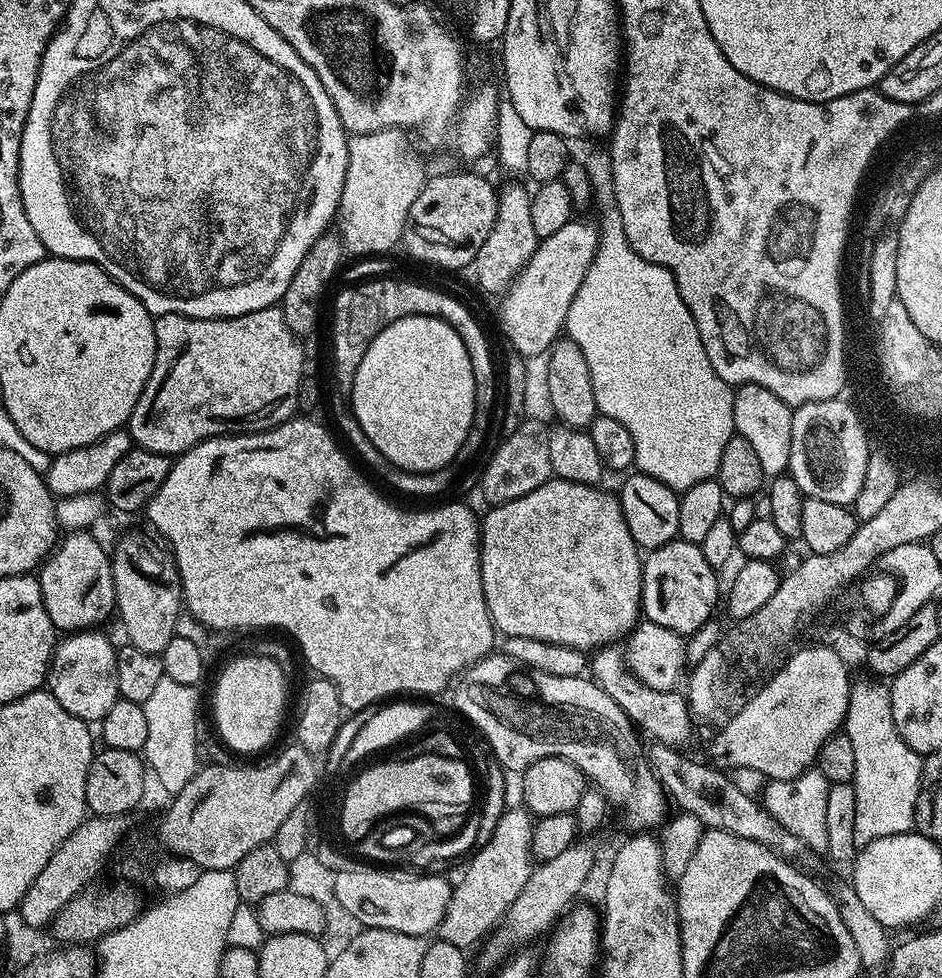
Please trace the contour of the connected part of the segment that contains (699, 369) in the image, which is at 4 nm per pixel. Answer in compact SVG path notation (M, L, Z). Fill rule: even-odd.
M620 238L620 241L612 240L607 244L608 241L597 251L596 258L592 262L592 268L588 271L586 281L588 300L577 298L570 306L566 332L570 339L580 347L586 362L590 366L599 415L609 416L618 422L622 422L622 426L626 426L628 432L634 438L636 443L635 467L641 472L646 472L648 475L658 478L663 484L670 485L671 488L686 490L698 482L713 479L717 475L716 471L719 468L721 471L722 461L725 459L728 443L734 435L736 426L734 392L729 384L714 370L714 366L704 349L704 342L700 337L696 319L692 316L692 310L689 308L688 303L685 302L684 296L680 292L680 285L677 284L671 270L665 268L662 264L655 264L646 258L642 258L632 249L627 239Z

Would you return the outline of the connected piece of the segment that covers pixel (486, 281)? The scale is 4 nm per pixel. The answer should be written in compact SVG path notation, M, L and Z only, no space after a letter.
M508 184L505 188L499 189L498 195L500 202L494 230L490 232L490 238L486 238L486 242L482 244L482 250L478 250L474 269L476 268L477 282L486 291L503 294L516 281L520 271L528 265L530 258L535 254L538 237L530 215L532 192L520 184Z

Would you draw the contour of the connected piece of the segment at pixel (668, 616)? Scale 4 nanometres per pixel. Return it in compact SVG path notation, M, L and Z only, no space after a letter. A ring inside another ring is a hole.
M675 539L661 548L651 549L642 564L642 612L651 623L666 626L681 634L694 634L713 619L712 611L716 608L716 599L722 596L722 585L706 560L701 545L682 539Z

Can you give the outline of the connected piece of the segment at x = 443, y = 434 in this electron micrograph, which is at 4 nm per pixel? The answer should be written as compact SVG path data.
M411 316L386 326L386 330L370 342L370 350L366 350L360 359L350 391L350 409L366 438L390 463L406 471L434 472L449 467L457 459L478 420L478 389L466 346L456 328L436 316Z

